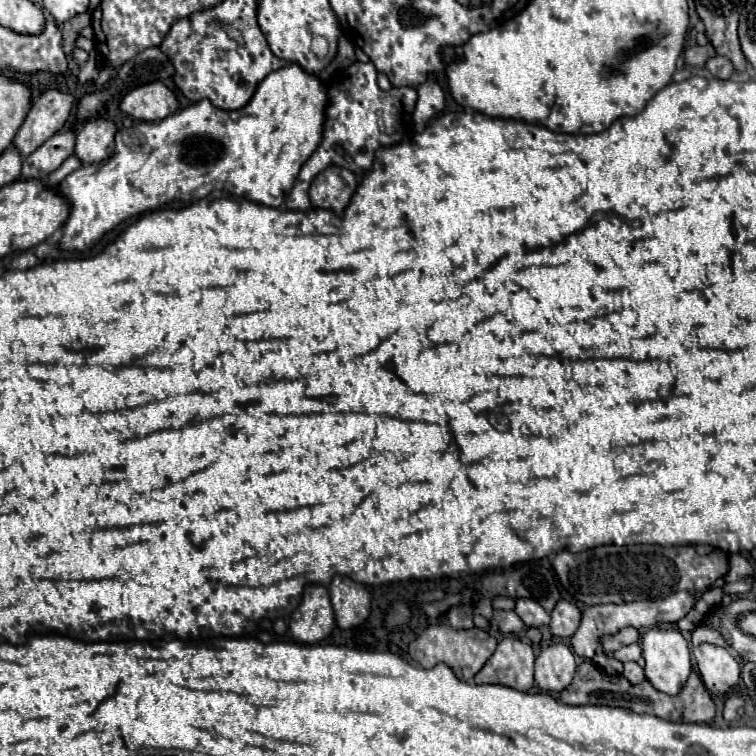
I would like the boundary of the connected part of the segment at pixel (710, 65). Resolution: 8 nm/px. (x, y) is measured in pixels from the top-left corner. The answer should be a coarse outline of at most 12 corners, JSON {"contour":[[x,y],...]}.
{"contour":[[723,56],[705,62],[705,70],[721,80],[731,78],[731,62]]}

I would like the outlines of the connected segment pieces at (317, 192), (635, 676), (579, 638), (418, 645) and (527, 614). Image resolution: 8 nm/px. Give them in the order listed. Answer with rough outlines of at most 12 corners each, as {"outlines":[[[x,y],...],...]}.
{"outlines":[[[325,168],[309,198],[315,208],[341,214],[359,178],[347,168]],[[625,662],[623,676],[631,684],[645,680],[643,668],[637,662]],[[689,592],[665,600],[597,604],[571,636],[591,660],[625,626],[673,624],[693,608]],[[433,624],[409,644],[423,668],[445,662],[473,682],[497,648],[491,632]],[[519,598],[515,614],[527,626],[547,626],[549,614],[531,598]]]}

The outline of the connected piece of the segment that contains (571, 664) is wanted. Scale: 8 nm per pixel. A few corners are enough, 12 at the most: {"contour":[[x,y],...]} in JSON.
{"contour":[[553,644],[535,660],[543,692],[561,692],[575,676],[575,658]]}

